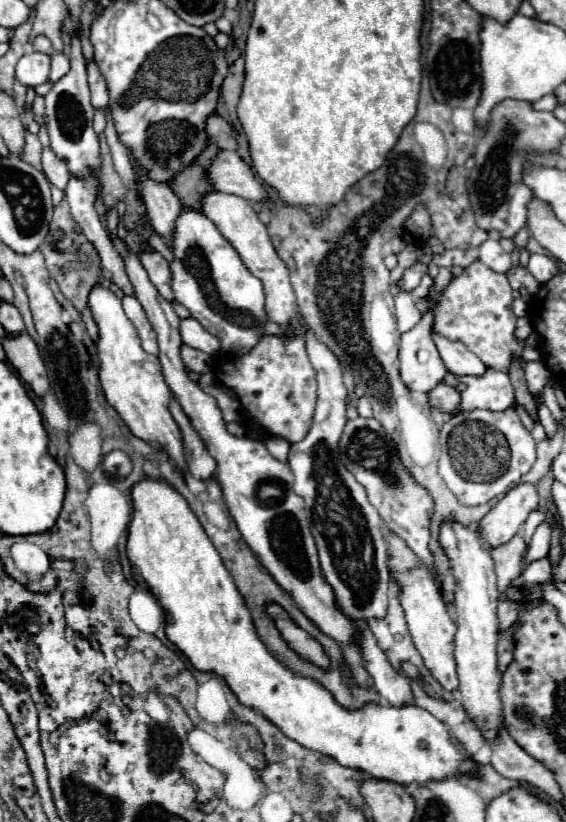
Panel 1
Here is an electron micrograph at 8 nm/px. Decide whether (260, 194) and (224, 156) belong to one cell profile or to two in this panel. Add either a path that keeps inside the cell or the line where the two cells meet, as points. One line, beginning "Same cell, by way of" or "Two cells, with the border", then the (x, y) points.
Same cell, by way of (233, 160)

